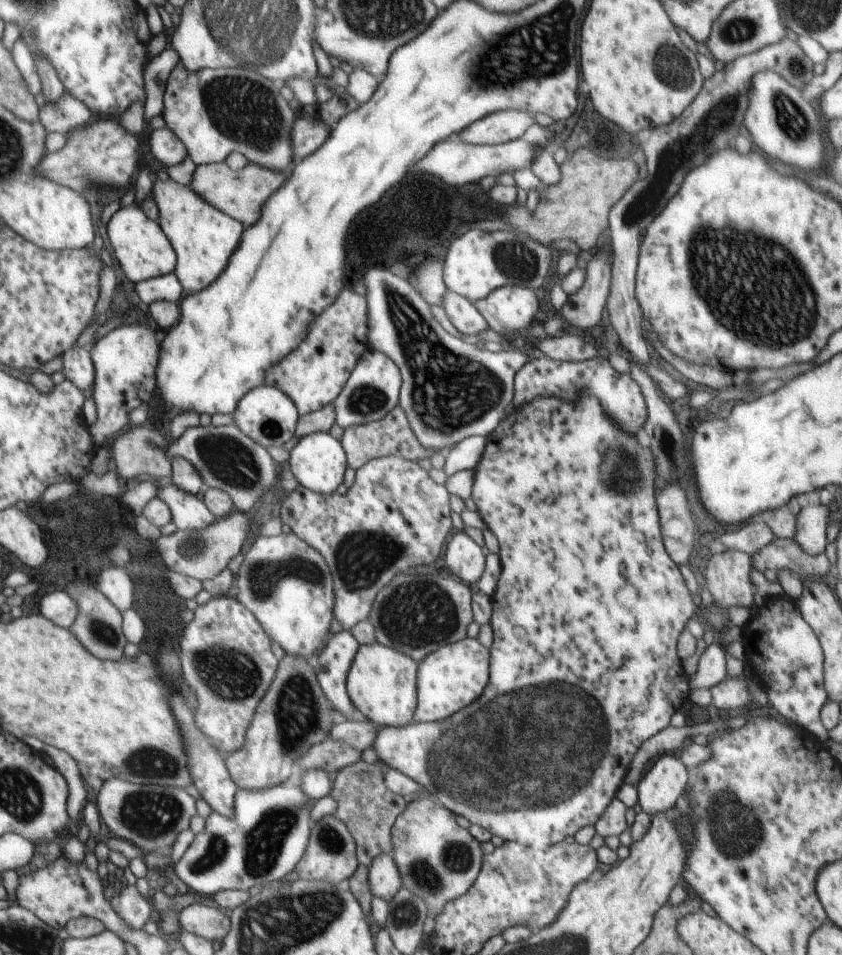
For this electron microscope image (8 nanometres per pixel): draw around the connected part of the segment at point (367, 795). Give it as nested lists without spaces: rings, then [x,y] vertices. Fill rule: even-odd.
[[[360,760],[340,769],[330,796],[338,803],[337,810],[332,815],[336,815],[346,824],[355,840],[359,864],[369,867],[373,858],[379,854],[393,854],[393,824],[407,807],[407,803],[403,796],[394,794],[386,788],[382,770],[378,766],[368,765]]]

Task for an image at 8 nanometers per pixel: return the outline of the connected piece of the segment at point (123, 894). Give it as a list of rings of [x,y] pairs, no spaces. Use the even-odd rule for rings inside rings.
[[[128,884],[122,888],[110,901],[117,915],[135,929],[142,929],[146,921],[156,915],[153,905],[135,884]]]

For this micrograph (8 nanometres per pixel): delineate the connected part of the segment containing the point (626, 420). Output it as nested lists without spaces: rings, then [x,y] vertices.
[[[546,356],[530,360],[515,374],[513,385],[515,407],[521,407],[533,398],[550,395],[575,401],[580,393],[588,389],[602,403],[611,420],[627,433],[636,436],[636,432],[644,426],[647,419],[647,406],[641,386],[630,374],[618,373],[608,359],[598,356],[584,362],[557,361]]]

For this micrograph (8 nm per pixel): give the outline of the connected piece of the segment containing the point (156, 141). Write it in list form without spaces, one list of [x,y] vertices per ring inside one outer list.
[[[169,127],[152,130],[148,144],[154,158],[167,167],[182,162],[188,155],[185,143]]]

